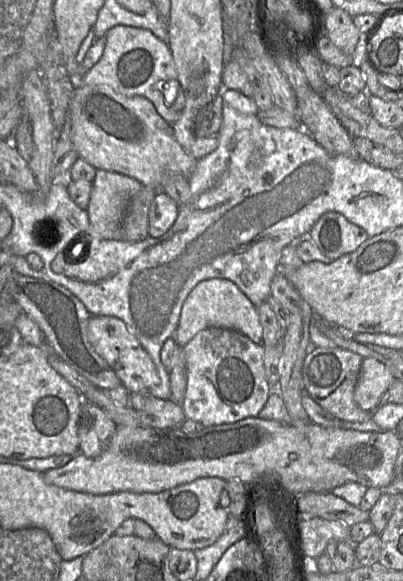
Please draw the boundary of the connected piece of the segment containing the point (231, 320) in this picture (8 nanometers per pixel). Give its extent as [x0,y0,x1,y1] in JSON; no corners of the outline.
[174,278,263,346]

